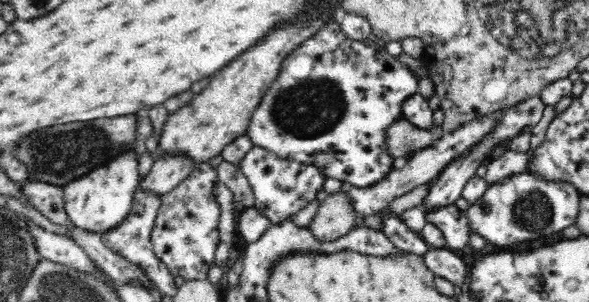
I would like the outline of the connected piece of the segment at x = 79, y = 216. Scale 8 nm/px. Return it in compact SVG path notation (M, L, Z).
M124 147L124 151L120 151L108 164L104 163L62 187L65 210L76 227L98 234L116 227L129 214L140 181L139 159L133 147Z

